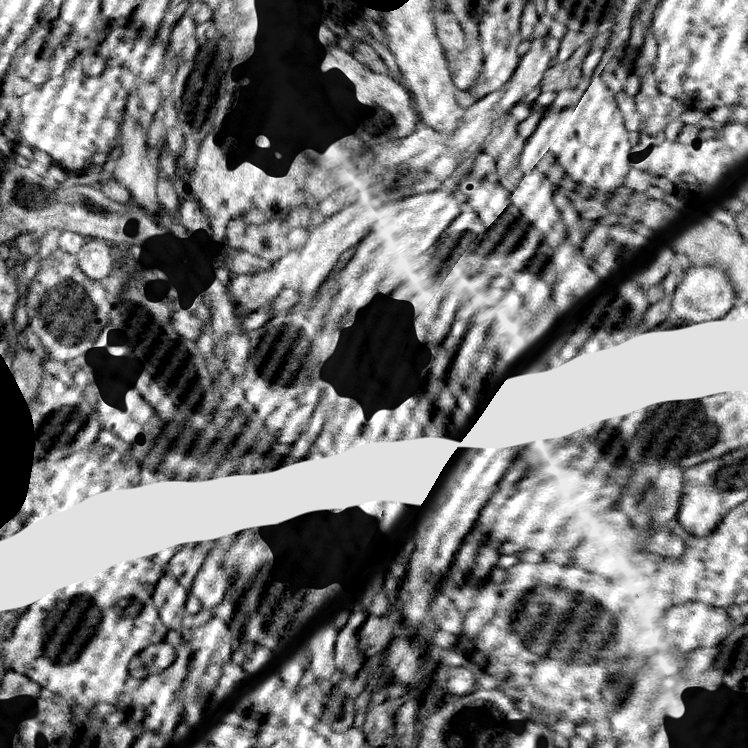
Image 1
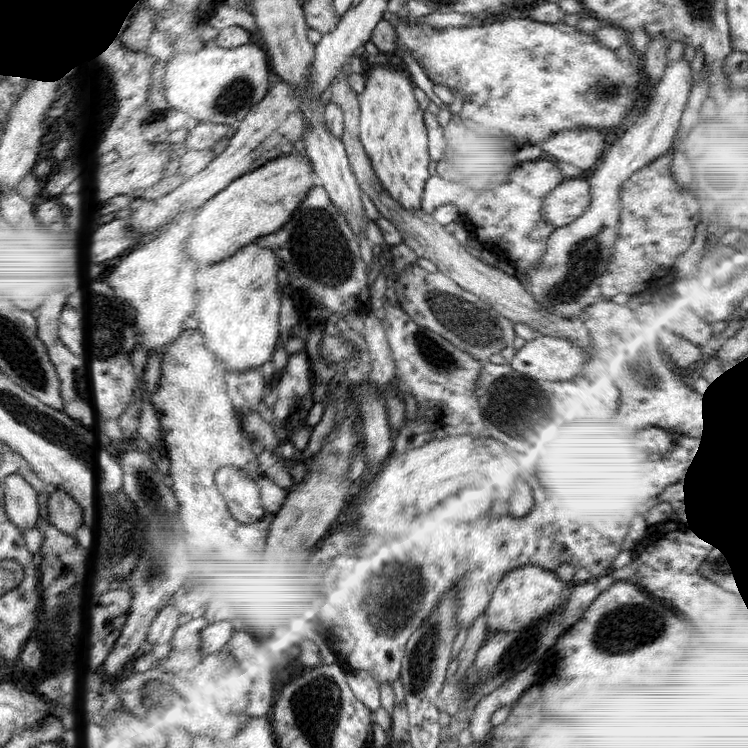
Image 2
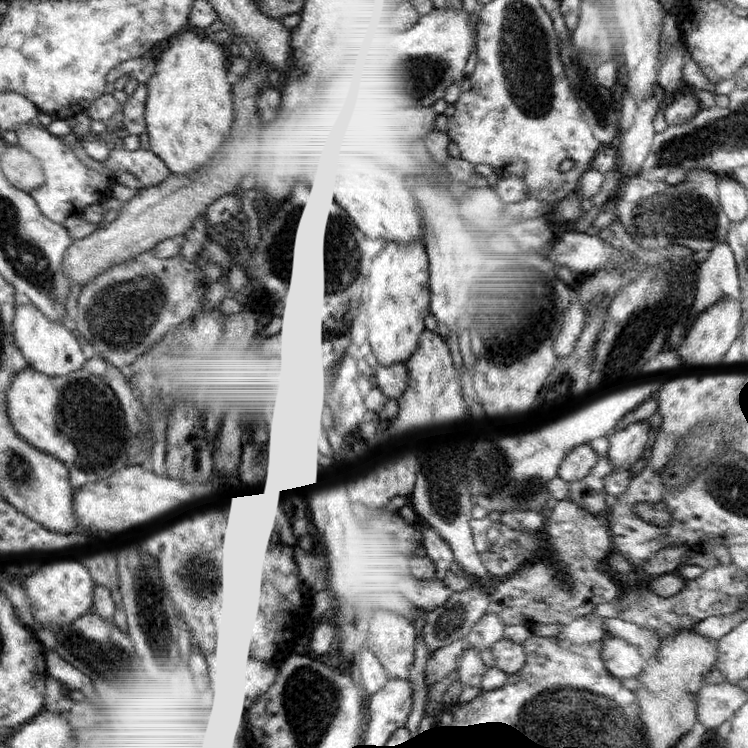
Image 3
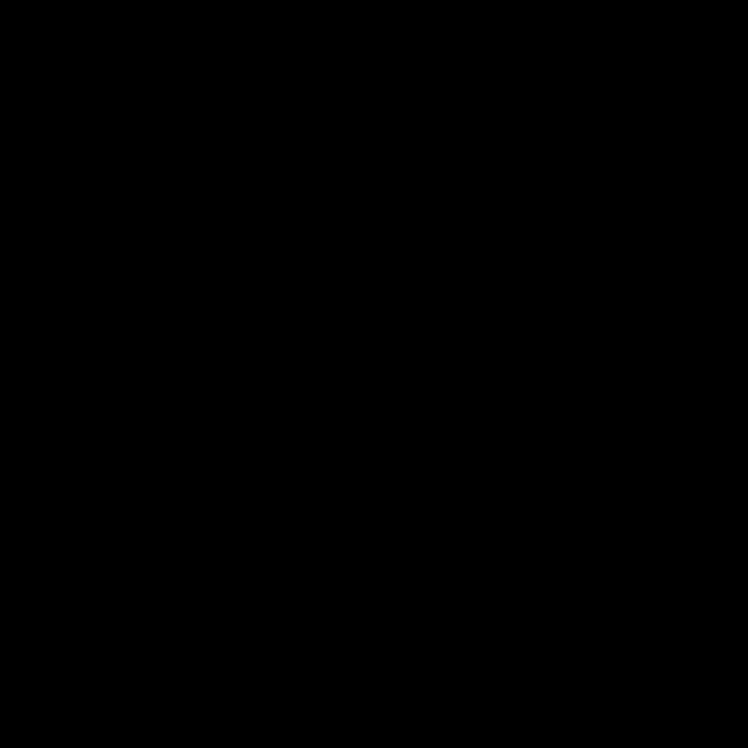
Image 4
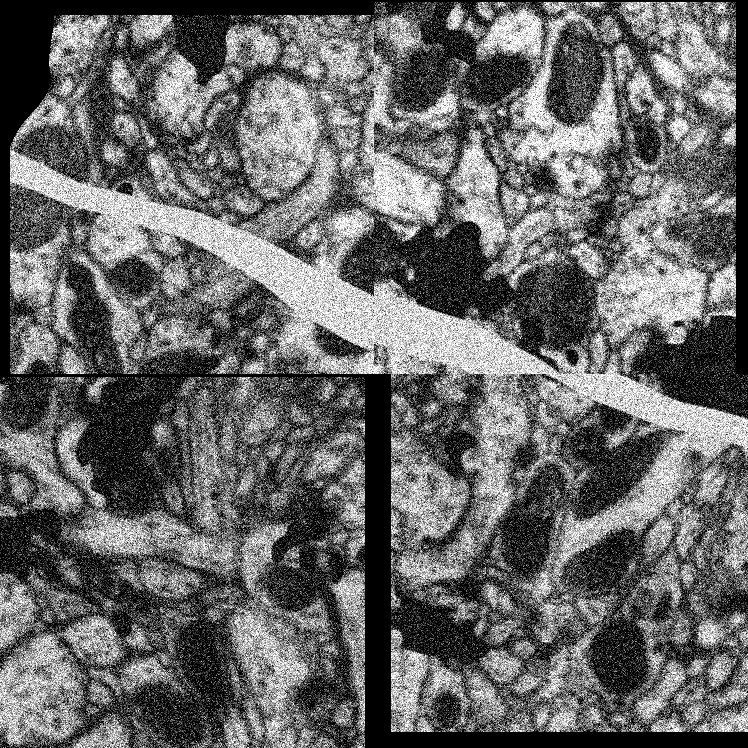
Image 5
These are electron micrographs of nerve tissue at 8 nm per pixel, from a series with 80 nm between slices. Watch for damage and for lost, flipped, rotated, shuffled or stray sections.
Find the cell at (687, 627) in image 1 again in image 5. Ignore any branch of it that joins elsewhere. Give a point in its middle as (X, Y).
(93, 640)

